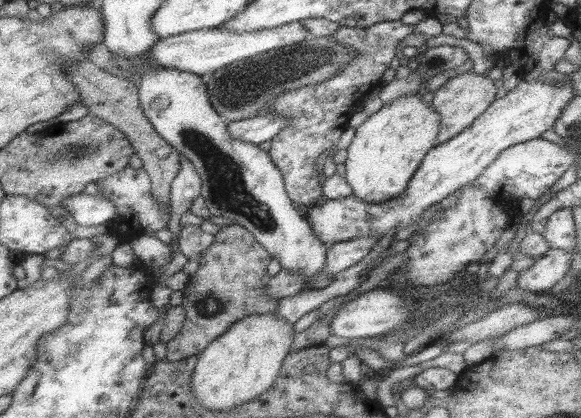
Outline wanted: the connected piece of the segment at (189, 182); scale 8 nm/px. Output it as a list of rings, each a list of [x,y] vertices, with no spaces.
[[[181,154],[179,155],[180,169],[174,175],[170,184],[169,192],[169,220],[167,224],[170,232],[170,242],[176,240],[181,230],[179,226],[180,217],[189,210],[191,204],[199,195],[201,190],[200,176],[192,163]]]

